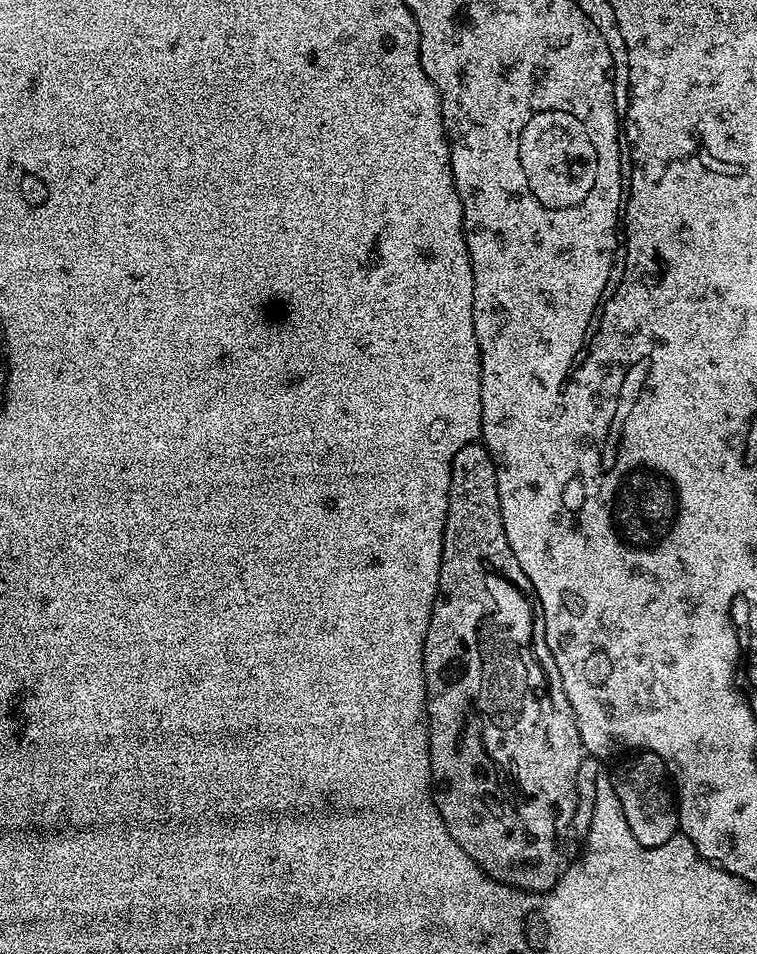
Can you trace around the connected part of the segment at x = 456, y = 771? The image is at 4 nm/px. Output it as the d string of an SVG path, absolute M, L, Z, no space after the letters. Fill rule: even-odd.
M465 442L452 456L452 477L450 478L450 494L448 495L448 513L444 527L444 545L442 546L442 562L436 601L430 614L430 626L424 639L424 681L428 695L428 749L430 750L430 770L432 771L432 790L436 805L442 814L442 822L446 822L446 830L450 830L450 838L474 858L489 876L495 880L510 884L526 892L542 892L553 888L560 877L560 835L572 824L572 815L576 812L576 775L580 772L580 759L585 759L584 747L580 745L578 726L574 718L574 710L570 706L570 698L566 698L566 690L562 686L562 674L558 674L558 662L554 662L554 654L550 654L550 646L546 646L546 626L542 606L536 597L530 578L526 578L522 566L518 566L518 558L514 558L514 550L510 550L510 542L506 542L506 530L502 522L502 510L498 498L498 478L496 467L488 449L480 442Z

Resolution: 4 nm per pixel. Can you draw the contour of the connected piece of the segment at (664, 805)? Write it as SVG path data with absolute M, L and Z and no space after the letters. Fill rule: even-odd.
M640 750L629 756L632 756L629 760L611 769L614 794L618 794L618 802L622 802L622 814L626 814L626 822L634 838L644 848L657 848L671 836L677 835L680 826L668 767L664 765L664 759L653 752Z

